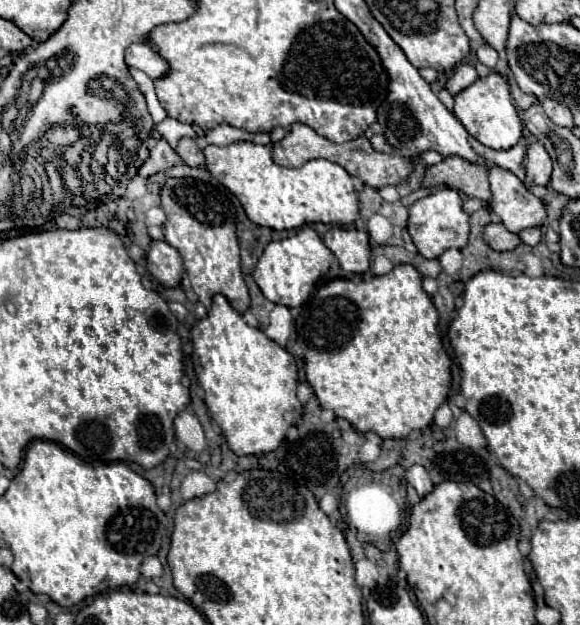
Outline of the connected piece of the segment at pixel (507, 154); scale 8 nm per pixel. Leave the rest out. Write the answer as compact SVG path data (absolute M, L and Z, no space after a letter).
M468 137L472 149L476 149L476 153L480 157L484 157L484 161L492 163L492 165L498 165L506 171L512 171L514 175L522 177L522 159L526 155L526 145L516 145L508 151L496 151L496 149L490 149L490 147L484 147L480 141L476 141L474 137Z

